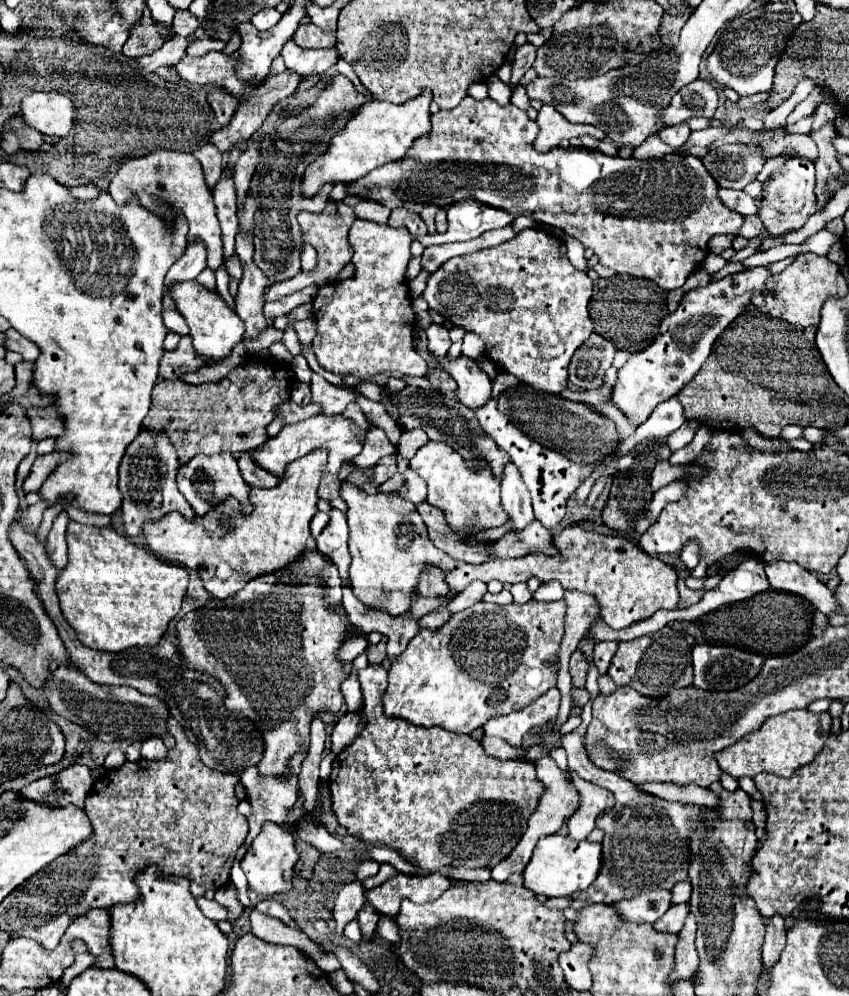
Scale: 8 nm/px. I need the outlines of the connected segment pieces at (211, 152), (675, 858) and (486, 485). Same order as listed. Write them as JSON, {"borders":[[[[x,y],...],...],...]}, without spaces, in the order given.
{"borders":[[[[204,144],[204,146],[196,148],[192,154],[204,166],[206,184],[212,190],[220,178],[220,172],[222,172],[222,152],[218,152],[218,148],[214,144]]],[[[592,664],[590,670],[588,670],[588,680],[586,680],[586,690],[590,692],[590,702],[582,708],[582,726],[578,726],[574,732],[566,734],[564,740],[562,740],[562,748],[566,748],[568,752],[568,770],[574,770],[576,774],[580,774],[584,780],[590,780],[598,786],[604,786],[608,788],[614,798],[616,798],[616,804],[608,810],[608,812],[602,812],[598,818],[596,818],[596,826],[604,830],[604,842],[602,842],[602,868],[600,868],[600,874],[598,878],[590,884],[588,890],[582,890],[582,892],[576,892],[572,898],[572,908],[580,910],[580,908],[586,908],[586,906],[592,906],[596,902],[620,902],[620,900],[626,900],[626,898],[636,898],[640,892],[650,892],[650,890],[672,890],[678,882],[682,880],[688,880],[688,868],[690,868],[690,836],[694,832],[700,832],[700,830],[706,830],[710,832],[710,826],[706,826],[706,822],[710,818],[720,818],[720,812],[714,810],[714,808],[704,808],[704,806],[684,806],[684,804],[678,804],[678,802],[668,802],[668,800],[660,800],[658,796],[652,796],[644,790],[640,790],[634,782],[628,782],[624,778],[618,778],[614,772],[606,772],[606,770],[600,770],[600,768],[594,768],[590,762],[588,762],[588,756],[584,752],[584,732],[586,732],[586,726],[590,724],[590,710],[592,710],[592,702],[594,698],[598,696],[598,670],[596,666]]],[[[428,442],[424,444],[416,456],[410,458],[410,468],[426,480],[428,484],[428,504],[440,508],[446,514],[446,522],[452,532],[458,534],[474,534],[480,528],[494,528],[506,522],[506,512],[500,504],[500,480],[492,474],[490,466],[484,458],[476,458],[480,468],[472,470],[466,466],[466,460],[448,444]]]]}

